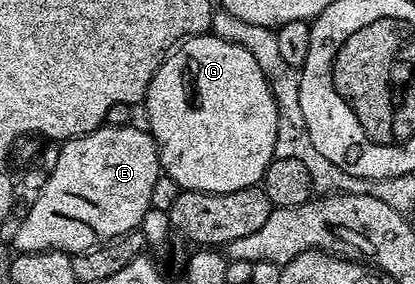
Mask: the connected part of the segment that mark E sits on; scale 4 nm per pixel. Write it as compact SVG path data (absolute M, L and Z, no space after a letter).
M101 124L96 130L90 131L77 138L69 138L60 146L58 152L58 164L48 171L48 179L38 196L34 205L27 207L24 219L20 222L20 227L16 230L16 250L22 254L33 254L43 250L61 250L63 254L77 254L83 250L88 250L92 246L98 246L101 242L109 242L111 238L122 236L122 232L130 232L137 229L143 223L146 212L150 209L150 191L154 189L154 180L162 173L160 168L160 153L156 151L156 141L152 139L151 133L147 129L139 130L136 126L108 126Z

